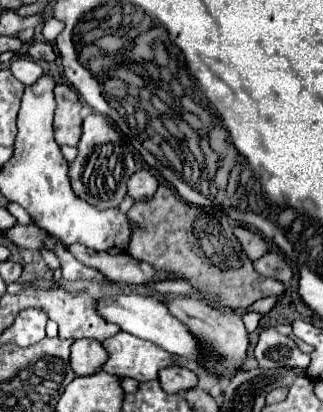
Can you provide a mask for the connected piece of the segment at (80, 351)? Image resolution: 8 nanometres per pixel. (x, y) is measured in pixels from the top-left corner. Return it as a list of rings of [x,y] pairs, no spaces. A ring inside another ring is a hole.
[[[92,338],[74,340],[74,344],[72,344],[72,370],[78,376],[98,372],[104,362],[106,362],[106,350],[98,340],[92,340]]]

